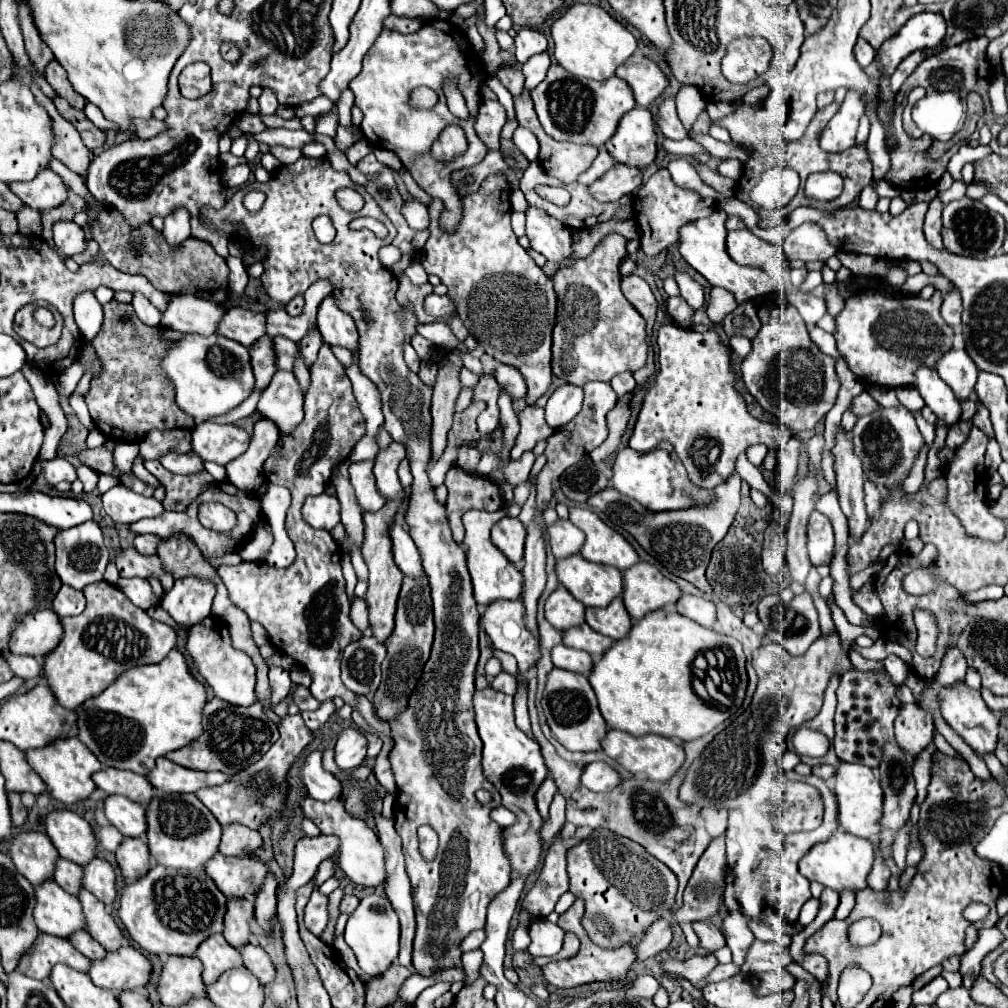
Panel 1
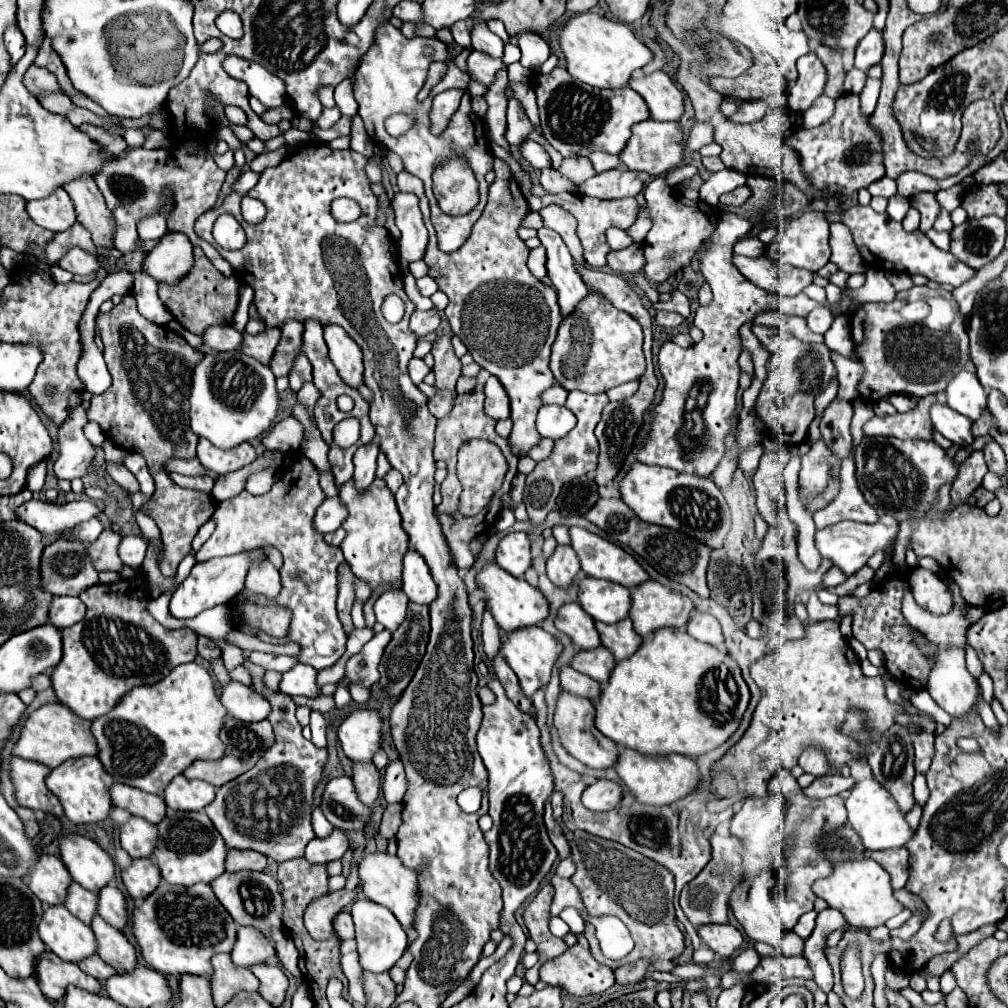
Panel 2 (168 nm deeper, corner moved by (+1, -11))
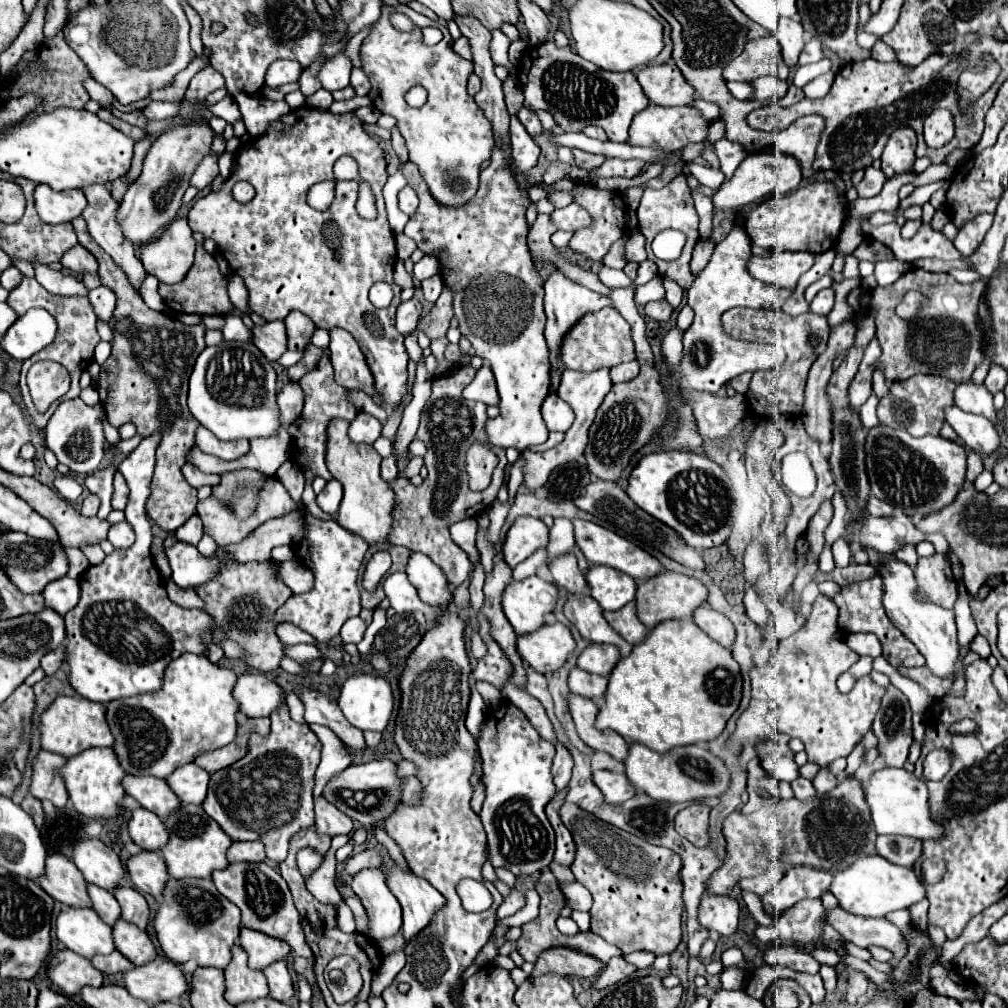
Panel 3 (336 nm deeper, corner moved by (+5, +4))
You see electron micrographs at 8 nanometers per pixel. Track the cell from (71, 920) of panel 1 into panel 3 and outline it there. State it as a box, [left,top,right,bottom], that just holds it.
[57,906,115,958]

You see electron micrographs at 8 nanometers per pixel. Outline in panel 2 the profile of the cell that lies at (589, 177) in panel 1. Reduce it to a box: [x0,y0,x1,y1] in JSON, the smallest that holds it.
[589,153,619,173]

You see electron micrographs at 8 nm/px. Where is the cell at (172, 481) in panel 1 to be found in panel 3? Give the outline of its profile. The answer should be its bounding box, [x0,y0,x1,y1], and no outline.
[71,216,205,532]

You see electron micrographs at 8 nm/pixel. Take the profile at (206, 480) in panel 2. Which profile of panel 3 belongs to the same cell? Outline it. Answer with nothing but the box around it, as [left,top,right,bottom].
[183,464,219,488]

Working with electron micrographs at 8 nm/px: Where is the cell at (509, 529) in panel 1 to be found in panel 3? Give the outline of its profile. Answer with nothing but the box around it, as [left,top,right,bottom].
[503,518,549,568]

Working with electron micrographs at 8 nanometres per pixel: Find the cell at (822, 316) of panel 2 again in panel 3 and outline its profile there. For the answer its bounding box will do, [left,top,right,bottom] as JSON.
[811,288,835,316]

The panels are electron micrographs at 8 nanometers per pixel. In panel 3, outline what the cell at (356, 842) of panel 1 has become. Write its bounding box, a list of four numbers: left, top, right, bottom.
[383,864,445,940]

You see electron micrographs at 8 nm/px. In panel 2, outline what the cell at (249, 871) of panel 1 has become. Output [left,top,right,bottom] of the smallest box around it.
[211,871,283,935]

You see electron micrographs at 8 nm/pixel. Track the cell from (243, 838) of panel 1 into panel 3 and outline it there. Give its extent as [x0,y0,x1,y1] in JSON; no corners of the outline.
[227,842,265,862]

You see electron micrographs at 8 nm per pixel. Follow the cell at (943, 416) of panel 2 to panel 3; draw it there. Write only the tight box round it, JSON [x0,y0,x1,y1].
[945,406,1001,456]

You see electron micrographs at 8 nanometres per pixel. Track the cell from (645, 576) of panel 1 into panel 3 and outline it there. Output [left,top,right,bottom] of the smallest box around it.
[637,572,707,628]

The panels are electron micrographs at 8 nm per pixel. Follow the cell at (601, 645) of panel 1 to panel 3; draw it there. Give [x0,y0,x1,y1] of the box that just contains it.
[577,644,621,676]

